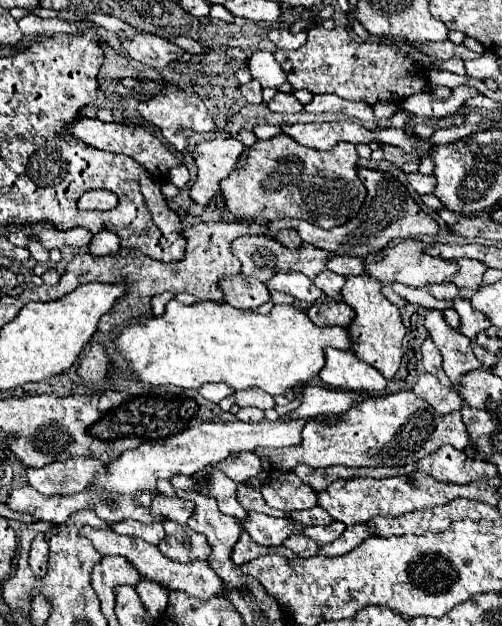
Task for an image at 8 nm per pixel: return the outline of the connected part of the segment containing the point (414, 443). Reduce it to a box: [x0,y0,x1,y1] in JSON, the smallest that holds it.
[246,391,468,491]

